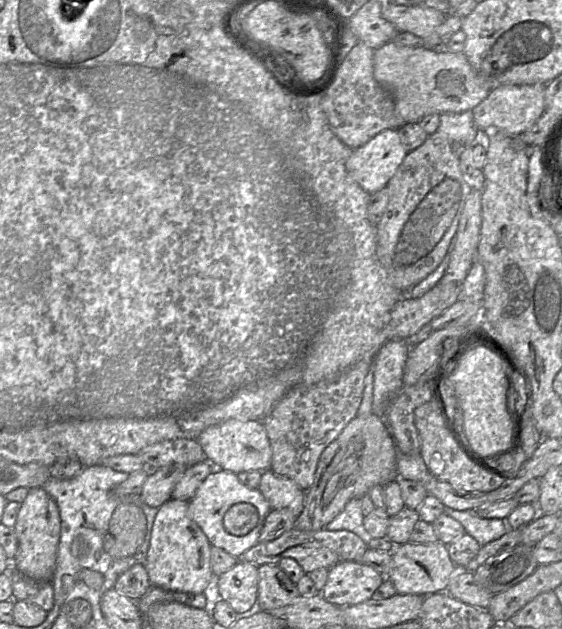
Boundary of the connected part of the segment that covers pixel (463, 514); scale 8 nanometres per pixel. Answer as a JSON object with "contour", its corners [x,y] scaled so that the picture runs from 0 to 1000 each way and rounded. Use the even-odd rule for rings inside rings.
{"contour":[[[795,806],[790,816],[819,830],[827,846],[845,855],[856,870],[904,846],[900,824],[867,825],[852,820],[849,811],[817,812]]]}

